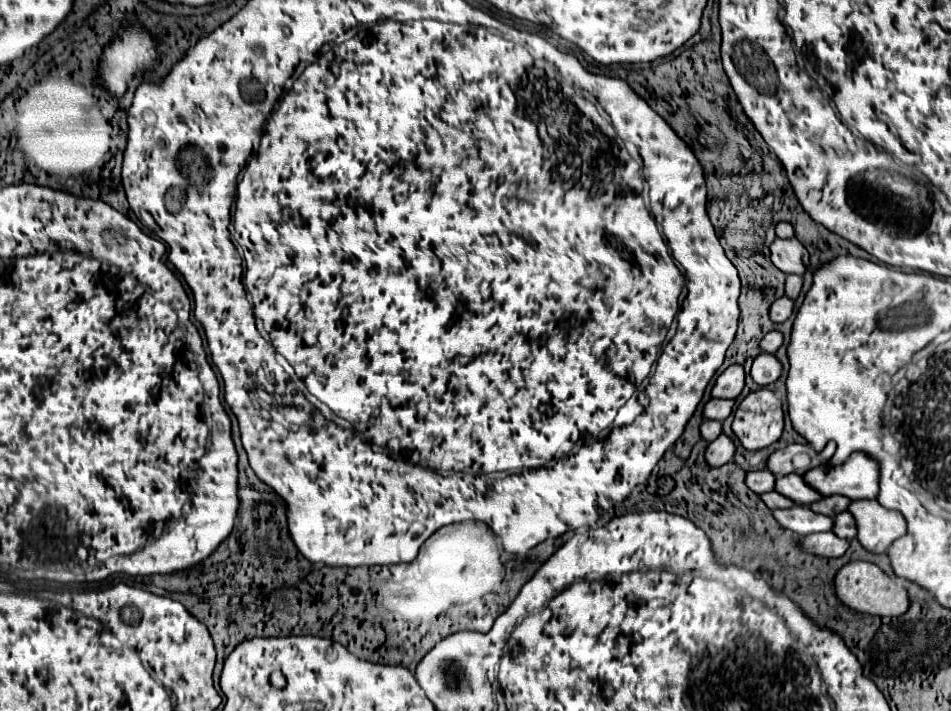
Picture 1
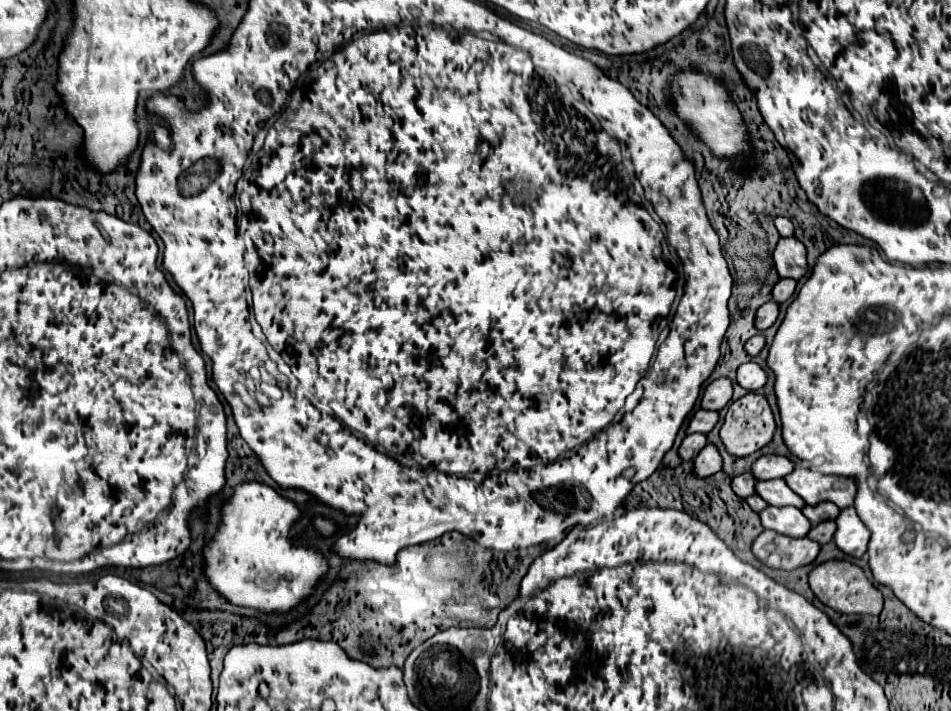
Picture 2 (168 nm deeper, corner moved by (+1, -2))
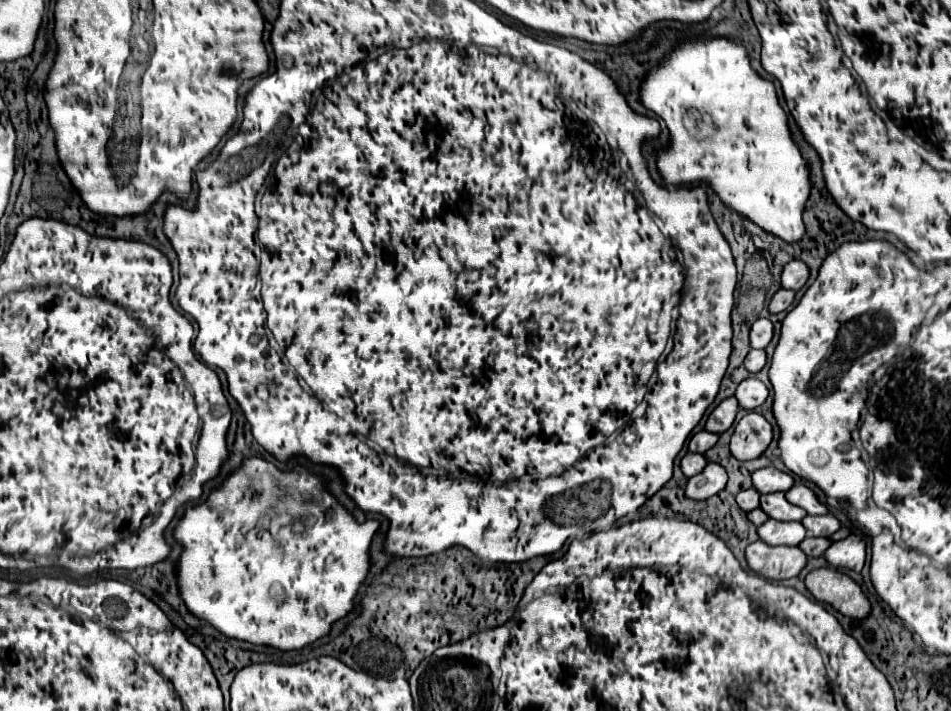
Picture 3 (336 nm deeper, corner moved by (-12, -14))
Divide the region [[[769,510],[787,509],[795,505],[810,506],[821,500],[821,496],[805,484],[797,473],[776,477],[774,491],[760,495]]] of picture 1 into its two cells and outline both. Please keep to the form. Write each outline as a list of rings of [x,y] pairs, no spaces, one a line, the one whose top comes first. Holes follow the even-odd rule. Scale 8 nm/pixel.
[[[797,473],[776,477],[774,492],[785,496],[785,498],[800,506],[809,507],[813,502],[817,502],[822,498],[818,492],[809,488],[802,479],[802,475]]]
[[[765,492],[765,494],[760,495],[762,502],[767,505],[769,510],[775,511],[778,509],[787,509],[795,506],[795,502],[785,498],[785,496],[781,496],[781,494],[777,492]]]

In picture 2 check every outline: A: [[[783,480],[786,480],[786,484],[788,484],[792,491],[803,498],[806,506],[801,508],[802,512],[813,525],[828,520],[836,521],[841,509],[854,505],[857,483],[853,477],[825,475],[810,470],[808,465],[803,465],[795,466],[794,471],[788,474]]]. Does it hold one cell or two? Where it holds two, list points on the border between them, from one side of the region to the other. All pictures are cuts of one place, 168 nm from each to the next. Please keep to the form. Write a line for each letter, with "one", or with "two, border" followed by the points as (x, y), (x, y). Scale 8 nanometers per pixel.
A: two, border (806, 505), (829, 500), (840, 509)

